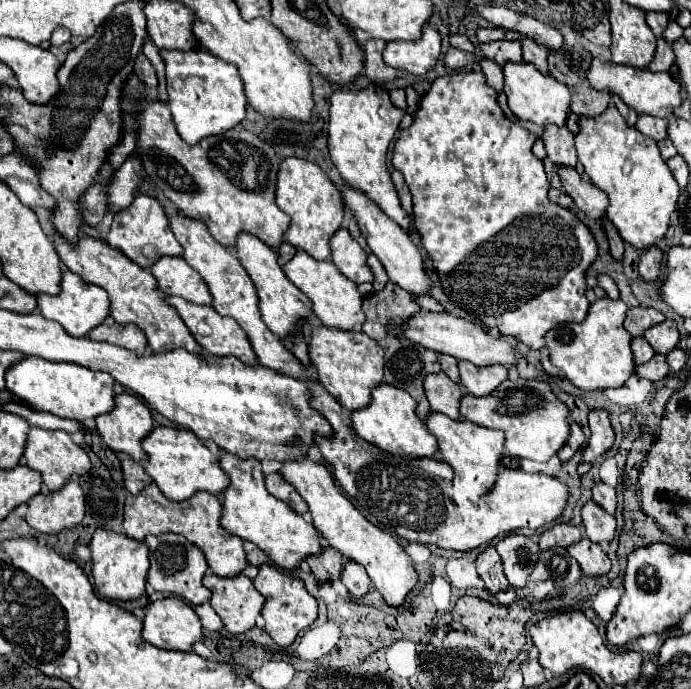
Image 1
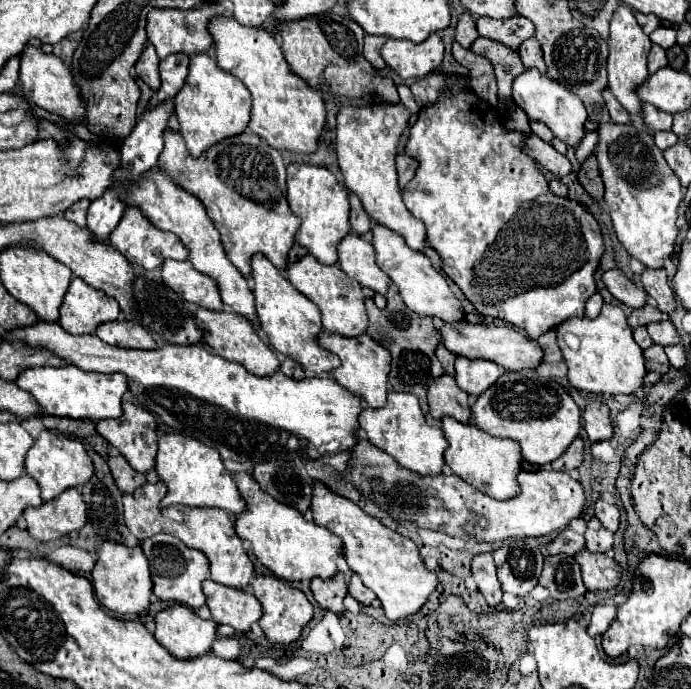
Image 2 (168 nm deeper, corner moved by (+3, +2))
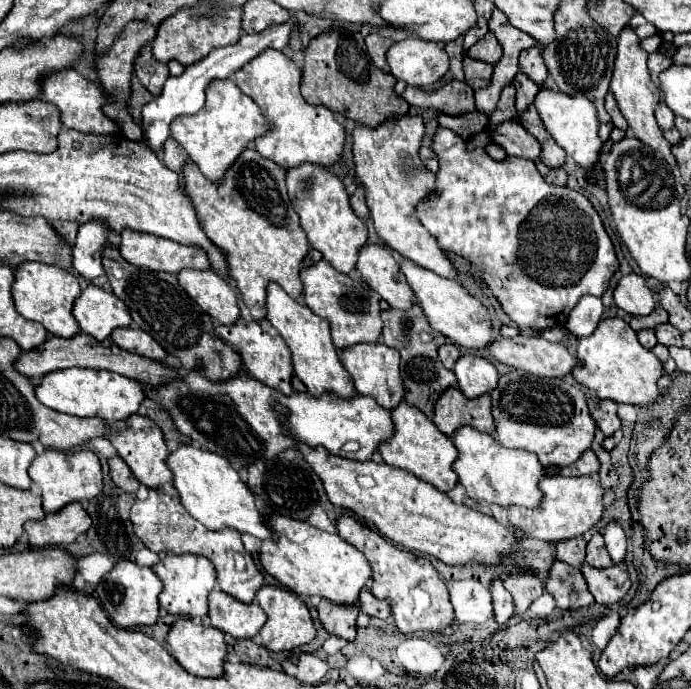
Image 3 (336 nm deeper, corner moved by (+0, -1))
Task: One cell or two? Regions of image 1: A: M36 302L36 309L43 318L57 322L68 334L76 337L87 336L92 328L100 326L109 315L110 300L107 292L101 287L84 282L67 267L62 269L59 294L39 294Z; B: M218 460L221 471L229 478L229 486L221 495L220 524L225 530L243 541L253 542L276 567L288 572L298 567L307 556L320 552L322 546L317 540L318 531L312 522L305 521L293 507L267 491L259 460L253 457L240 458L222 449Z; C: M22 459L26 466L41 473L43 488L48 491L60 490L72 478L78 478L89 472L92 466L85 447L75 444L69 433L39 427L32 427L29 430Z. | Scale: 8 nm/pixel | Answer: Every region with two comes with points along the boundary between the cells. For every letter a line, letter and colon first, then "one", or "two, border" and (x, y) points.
A: one
B: one
C: one

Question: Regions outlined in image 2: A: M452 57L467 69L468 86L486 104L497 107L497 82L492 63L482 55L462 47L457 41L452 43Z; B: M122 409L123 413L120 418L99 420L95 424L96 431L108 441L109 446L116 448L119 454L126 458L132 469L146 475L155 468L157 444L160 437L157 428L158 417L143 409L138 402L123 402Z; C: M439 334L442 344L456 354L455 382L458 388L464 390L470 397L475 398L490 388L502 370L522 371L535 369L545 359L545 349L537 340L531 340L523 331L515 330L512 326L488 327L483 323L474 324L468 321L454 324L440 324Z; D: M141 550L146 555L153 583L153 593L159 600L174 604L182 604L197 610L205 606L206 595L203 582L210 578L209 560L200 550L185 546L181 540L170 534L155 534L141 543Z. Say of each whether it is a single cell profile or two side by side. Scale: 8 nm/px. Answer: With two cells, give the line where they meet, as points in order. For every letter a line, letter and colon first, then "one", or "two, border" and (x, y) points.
A: one
B: one
C: two, border (457, 357), (462, 355), (470, 358), (487, 359), (493, 361), (502, 369)
D: one

